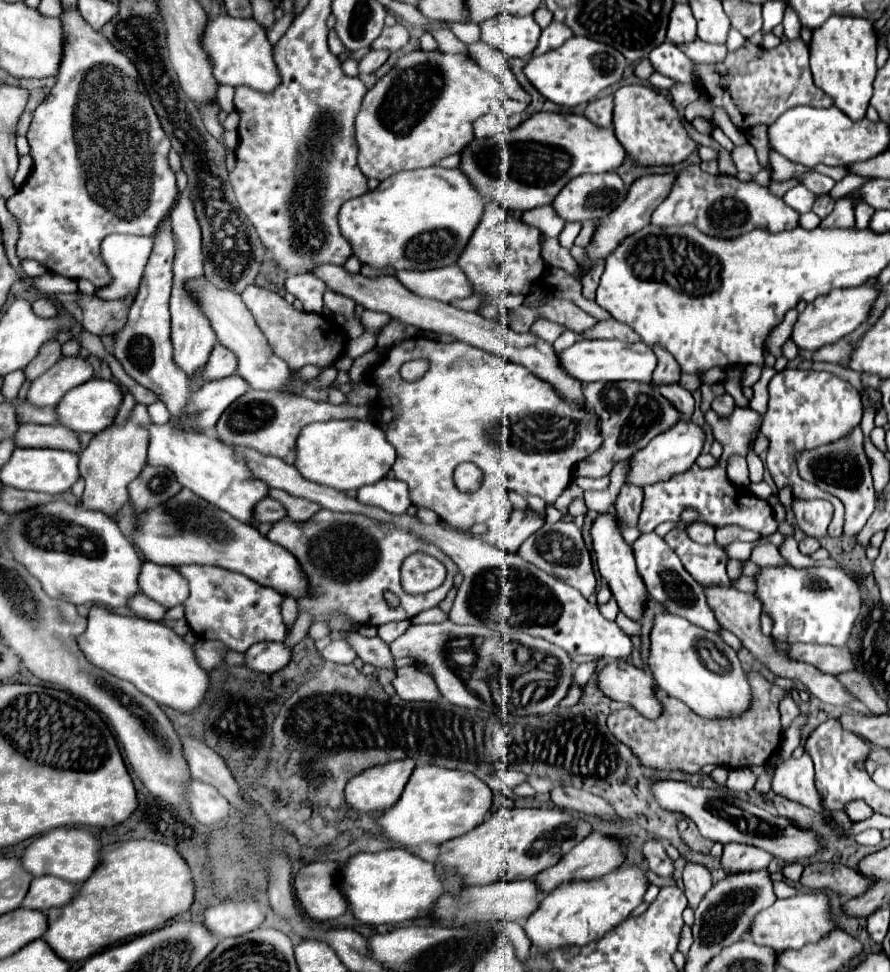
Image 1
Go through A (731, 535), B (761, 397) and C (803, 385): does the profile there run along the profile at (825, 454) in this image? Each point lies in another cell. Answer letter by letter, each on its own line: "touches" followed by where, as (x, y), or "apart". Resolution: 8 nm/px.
A: apart
B: apart
C: touches (815, 483)

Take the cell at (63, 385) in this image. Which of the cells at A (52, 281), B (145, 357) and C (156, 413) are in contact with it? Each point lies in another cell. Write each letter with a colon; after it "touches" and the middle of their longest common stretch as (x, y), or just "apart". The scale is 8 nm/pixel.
A: apart
B: apart
C: apart

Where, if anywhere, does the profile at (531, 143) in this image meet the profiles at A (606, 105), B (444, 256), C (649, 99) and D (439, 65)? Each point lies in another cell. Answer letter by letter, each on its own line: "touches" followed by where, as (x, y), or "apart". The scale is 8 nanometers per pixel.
A: touches (594, 123)
B: touches (471, 182)
C: touches (619, 142)
D: touches (466, 145)

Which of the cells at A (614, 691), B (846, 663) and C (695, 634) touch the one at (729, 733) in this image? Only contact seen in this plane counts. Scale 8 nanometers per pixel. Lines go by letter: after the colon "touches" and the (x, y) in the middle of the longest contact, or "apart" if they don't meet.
A: touches (644, 715)
B: apart
C: touches (709, 718)

